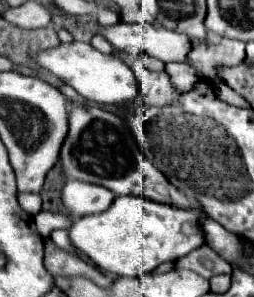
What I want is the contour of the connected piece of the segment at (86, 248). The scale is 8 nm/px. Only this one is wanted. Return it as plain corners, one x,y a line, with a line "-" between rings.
128,195
116,197
104,213
78,219
68,233
72,245
88,255
104,273
142,277
154,271
160,263
178,261
206,243
206,233
200,229
200,213
200,209
180,209
138,195

